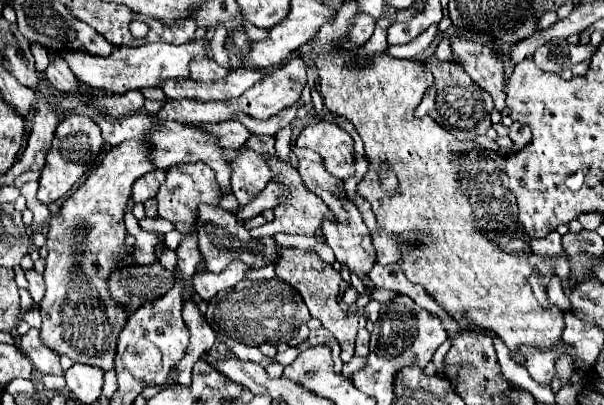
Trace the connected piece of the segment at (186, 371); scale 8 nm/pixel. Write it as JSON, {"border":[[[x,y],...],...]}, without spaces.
{"border":[[[186,302],[182,316],[190,330],[190,344],[186,348],[182,362],[176,366],[176,382],[188,384],[192,378],[192,368],[194,368],[196,360],[200,360],[202,354],[206,354],[214,346],[216,340],[214,340],[214,332],[210,328],[210,324],[206,322],[204,316],[200,316],[198,306],[194,302]]]}

